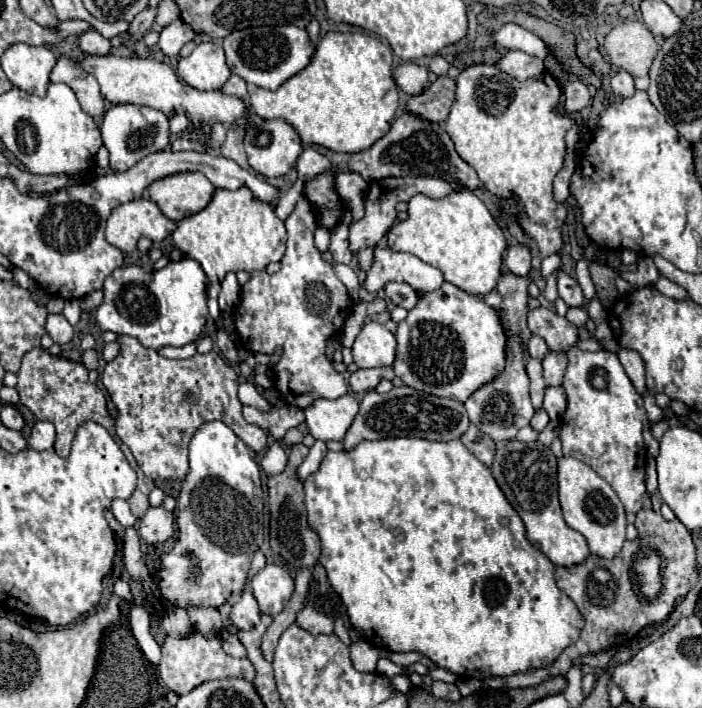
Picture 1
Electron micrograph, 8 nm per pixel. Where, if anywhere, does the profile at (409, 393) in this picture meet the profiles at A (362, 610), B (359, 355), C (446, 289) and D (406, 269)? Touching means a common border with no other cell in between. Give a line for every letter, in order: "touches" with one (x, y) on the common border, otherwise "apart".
A: touches (402, 436)
B: apart
C: touches (433, 394)
D: apart

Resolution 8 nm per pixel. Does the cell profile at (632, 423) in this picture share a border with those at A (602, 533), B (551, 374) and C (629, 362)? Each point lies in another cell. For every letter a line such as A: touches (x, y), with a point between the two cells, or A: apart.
A: touches (601, 477)
B: touches (565, 368)
C: touches (627, 375)

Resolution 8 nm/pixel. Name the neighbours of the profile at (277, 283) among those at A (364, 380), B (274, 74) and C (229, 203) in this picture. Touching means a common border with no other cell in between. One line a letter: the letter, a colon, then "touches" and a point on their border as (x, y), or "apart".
A: touches (348, 384)
B: apart
C: touches (285, 242)

